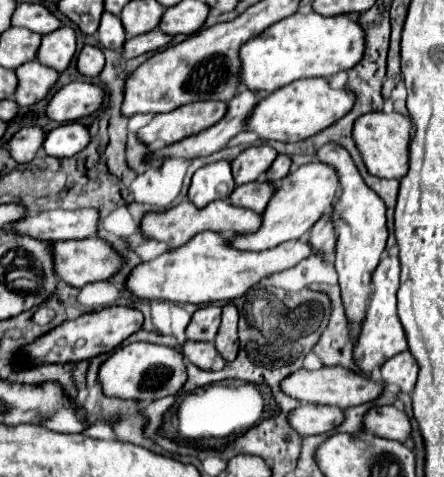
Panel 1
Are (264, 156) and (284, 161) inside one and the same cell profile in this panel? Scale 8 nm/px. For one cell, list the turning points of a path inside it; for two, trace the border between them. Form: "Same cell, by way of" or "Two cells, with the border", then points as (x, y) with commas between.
Two cells, with the border (265, 176), (265, 173), (270, 169), (270, 166), (272, 166), (274, 160), (278, 157), (279, 153)

